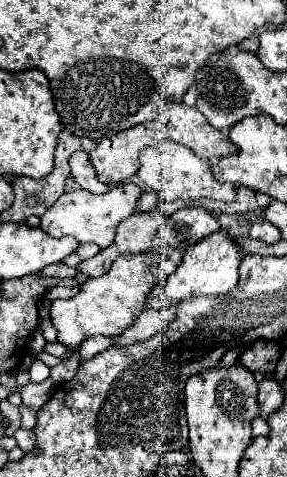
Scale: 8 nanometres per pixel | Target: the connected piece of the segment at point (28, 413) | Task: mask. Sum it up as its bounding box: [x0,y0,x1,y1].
[19,405,37,429]

